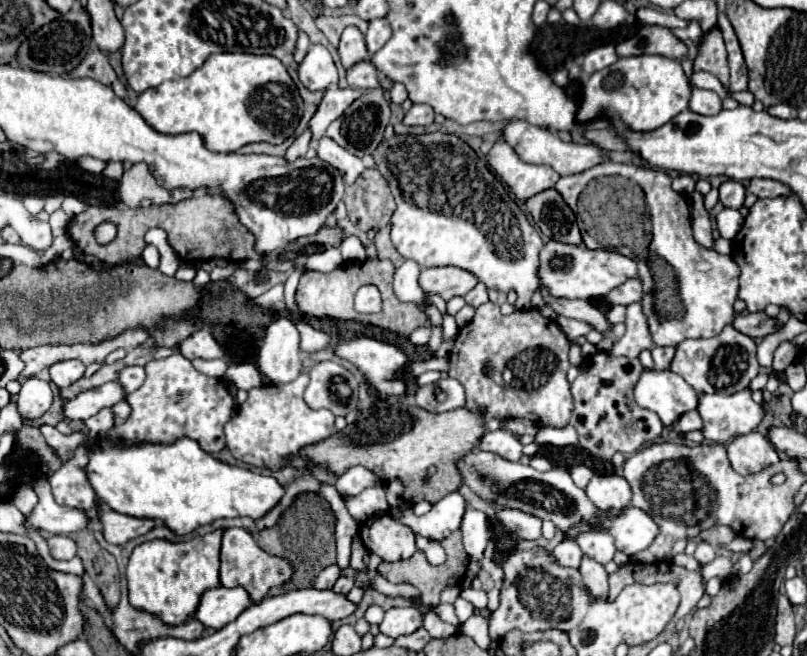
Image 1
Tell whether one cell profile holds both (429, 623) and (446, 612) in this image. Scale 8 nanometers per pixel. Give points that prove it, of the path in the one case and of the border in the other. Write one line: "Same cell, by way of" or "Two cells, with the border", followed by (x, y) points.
Two cells, with the border (434, 608), (435, 612), (440, 616), (440, 619), (442, 619), (442, 621), (459, 627)

